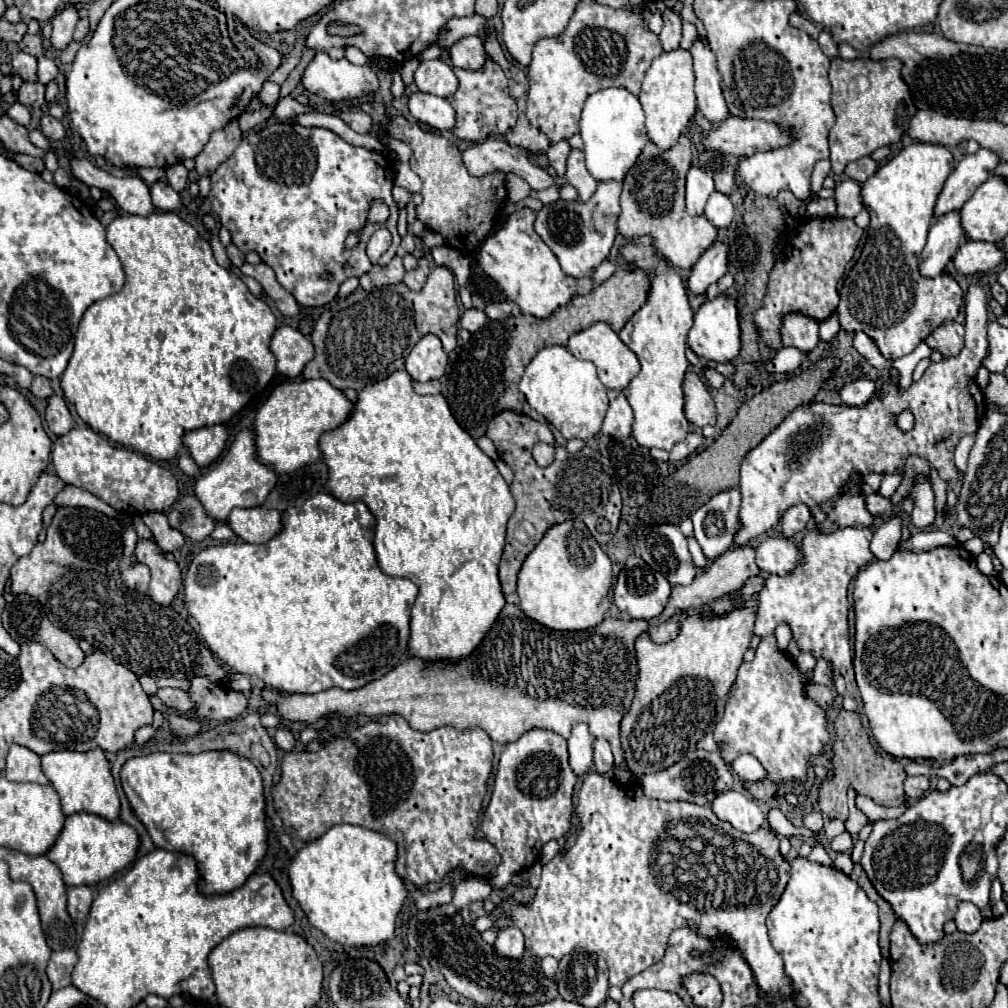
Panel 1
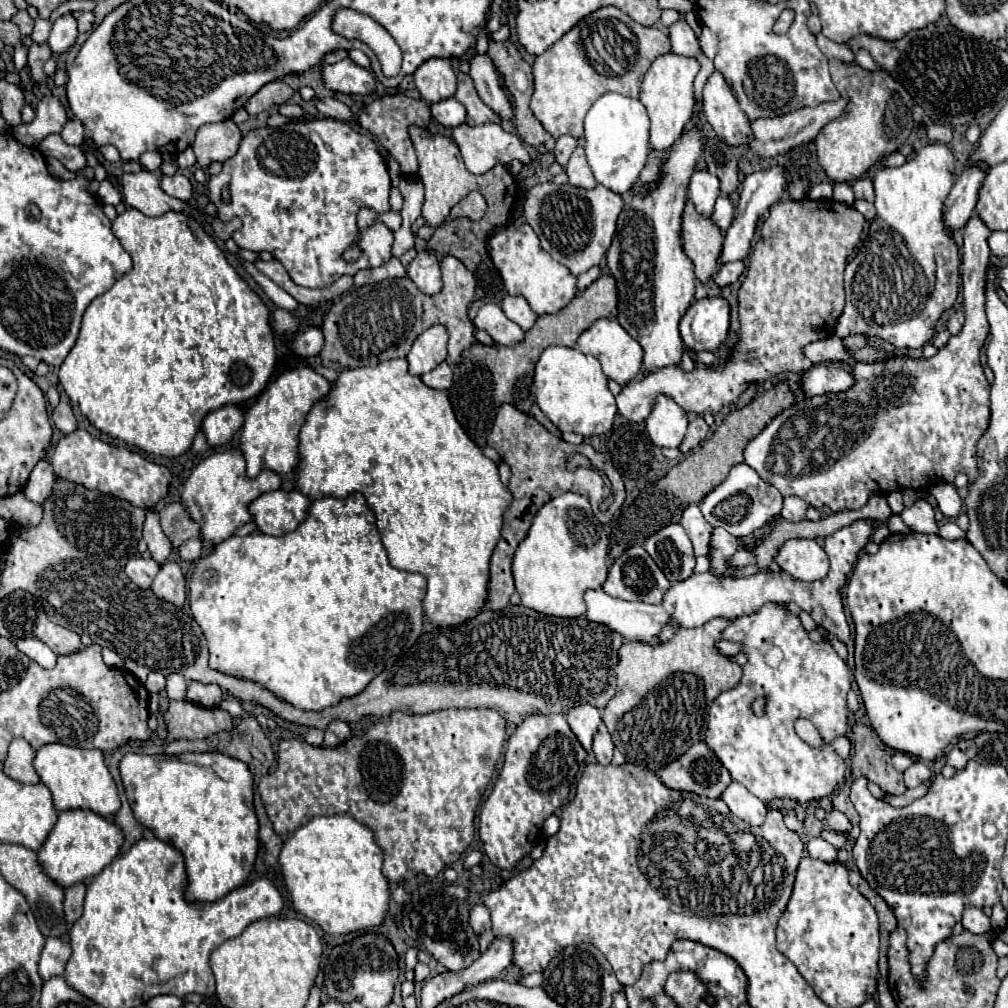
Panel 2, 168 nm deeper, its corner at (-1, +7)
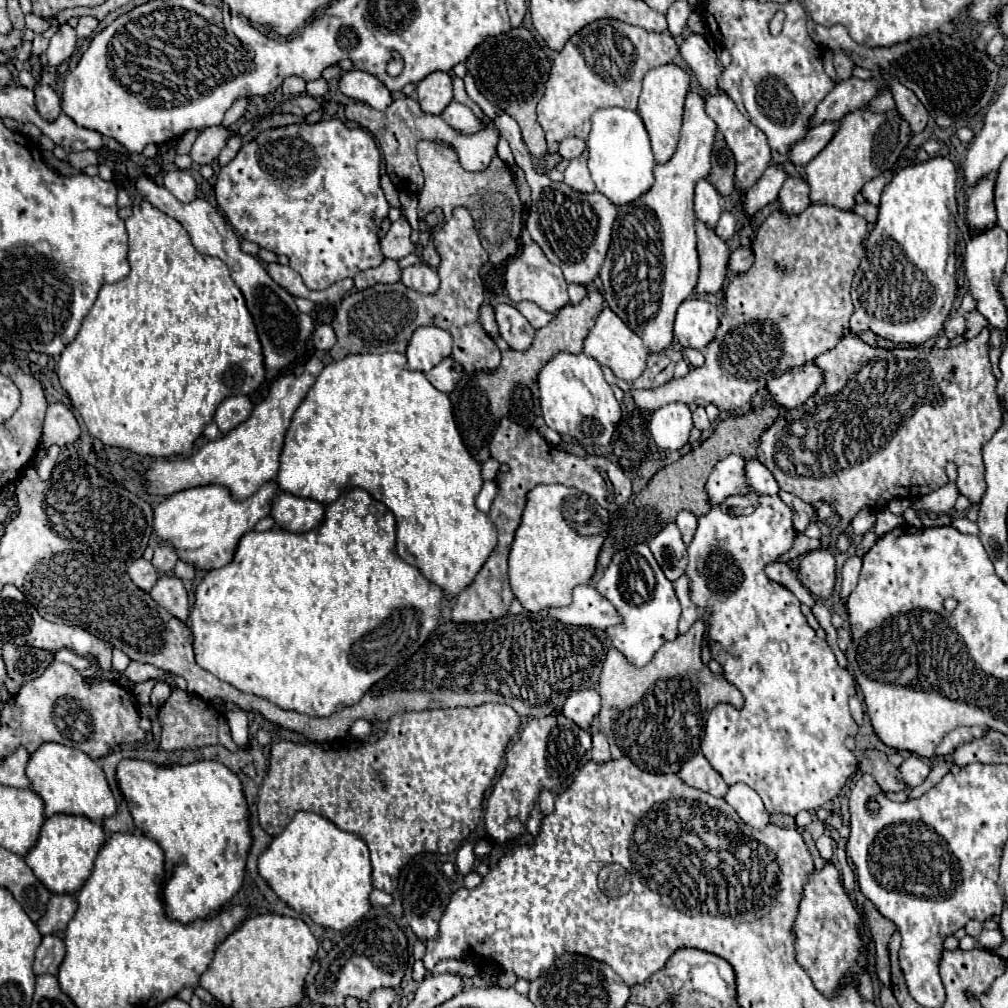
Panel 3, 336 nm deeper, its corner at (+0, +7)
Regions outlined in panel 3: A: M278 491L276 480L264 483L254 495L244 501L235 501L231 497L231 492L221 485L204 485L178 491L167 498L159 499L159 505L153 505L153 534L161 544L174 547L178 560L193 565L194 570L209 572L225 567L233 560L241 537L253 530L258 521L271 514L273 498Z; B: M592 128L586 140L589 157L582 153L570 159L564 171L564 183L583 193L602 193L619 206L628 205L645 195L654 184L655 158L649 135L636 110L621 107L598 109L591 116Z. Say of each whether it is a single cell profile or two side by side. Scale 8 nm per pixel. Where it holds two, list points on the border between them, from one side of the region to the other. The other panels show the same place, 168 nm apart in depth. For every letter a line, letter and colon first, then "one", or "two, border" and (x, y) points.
A: one
B: two, border (588, 159), (587, 167), (595, 189)

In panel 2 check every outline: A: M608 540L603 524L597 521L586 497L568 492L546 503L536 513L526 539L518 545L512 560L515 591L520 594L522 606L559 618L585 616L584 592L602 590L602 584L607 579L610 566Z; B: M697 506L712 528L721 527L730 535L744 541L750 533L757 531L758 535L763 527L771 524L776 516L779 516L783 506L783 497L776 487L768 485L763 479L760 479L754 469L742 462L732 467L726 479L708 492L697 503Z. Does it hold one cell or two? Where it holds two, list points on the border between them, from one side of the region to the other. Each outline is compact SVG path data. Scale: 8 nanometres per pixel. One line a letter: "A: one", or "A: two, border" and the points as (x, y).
A: one
B: one

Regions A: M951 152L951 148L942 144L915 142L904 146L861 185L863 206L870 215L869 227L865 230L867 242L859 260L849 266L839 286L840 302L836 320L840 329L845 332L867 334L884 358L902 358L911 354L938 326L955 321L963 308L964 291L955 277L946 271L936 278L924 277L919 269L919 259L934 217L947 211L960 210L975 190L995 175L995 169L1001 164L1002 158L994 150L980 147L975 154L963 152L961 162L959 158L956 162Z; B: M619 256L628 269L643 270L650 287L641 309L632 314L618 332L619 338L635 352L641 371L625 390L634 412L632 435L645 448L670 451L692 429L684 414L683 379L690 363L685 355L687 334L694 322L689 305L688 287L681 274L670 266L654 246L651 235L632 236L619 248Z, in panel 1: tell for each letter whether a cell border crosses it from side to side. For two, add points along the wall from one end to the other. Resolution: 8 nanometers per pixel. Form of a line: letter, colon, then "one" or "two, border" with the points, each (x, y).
A: two, border (955, 161), (936, 199), (933, 210), (934, 216)
B: one

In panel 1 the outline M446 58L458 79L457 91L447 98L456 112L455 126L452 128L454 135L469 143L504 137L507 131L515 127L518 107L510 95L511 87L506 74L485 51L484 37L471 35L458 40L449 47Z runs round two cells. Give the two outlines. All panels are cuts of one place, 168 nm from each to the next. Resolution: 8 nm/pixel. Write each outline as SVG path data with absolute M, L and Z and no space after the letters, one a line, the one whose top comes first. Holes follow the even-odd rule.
M467 36L450 46L446 55L453 68L477 72L483 70L487 61L484 37Z
M487 57L483 70L472 72L454 68L454 74L458 79L457 91L447 100L456 112L452 131L457 138L469 143L482 142L490 137L504 137L507 131L515 127L518 119L517 103L510 95L511 87L499 64Z

